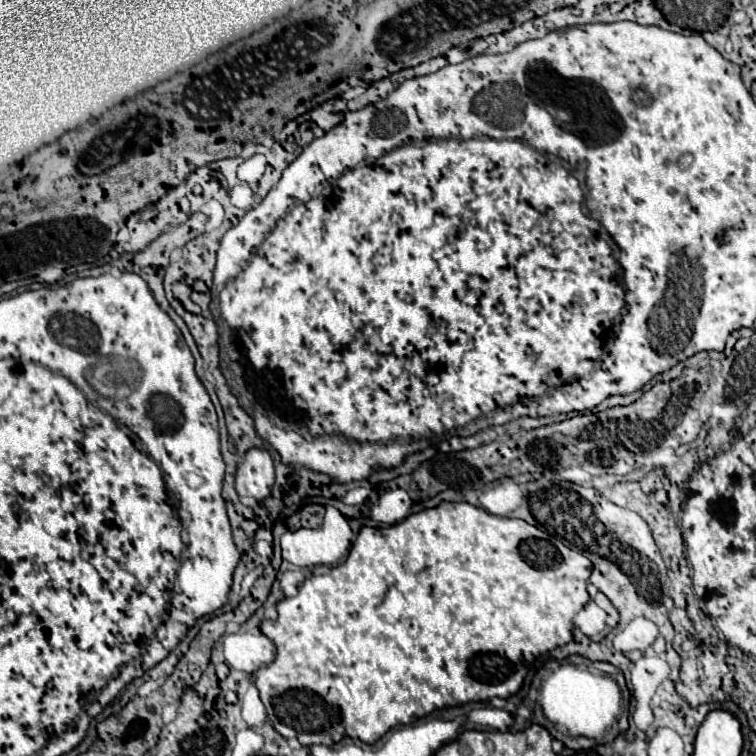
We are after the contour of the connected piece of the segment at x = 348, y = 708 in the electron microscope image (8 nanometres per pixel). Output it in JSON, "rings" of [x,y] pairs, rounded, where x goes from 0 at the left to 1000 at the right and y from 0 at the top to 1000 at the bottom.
{"rings":[[[582,664],[577,672],[563,672],[558,677],[542,680],[532,690],[513,698],[479,696],[479,701],[471,709],[471,717],[466,720],[460,738],[452,746],[442,749],[434,759],[402,765],[394,788],[376,791],[365,799],[368,817],[365,820],[352,817],[344,825],[347,839],[360,844],[360,849],[365,852],[365,870],[360,878],[341,884],[336,889],[336,905],[344,915],[344,926],[352,934],[360,960],[376,976],[389,974],[399,987],[413,987],[413,984],[437,987],[452,979],[455,974],[476,976],[484,984],[495,984],[516,963],[529,958],[545,958],[548,952],[579,937],[608,934],[616,929],[638,929],[653,921],[675,923],[690,907],[696,884],[704,878],[706,870],[725,865],[728,860],[746,854],[757,847],[757,817],[780,794],[775,783],[780,757],[783,757],[783,743],[775,735],[770,735],[765,728],[746,722],[738,712],[717,704],[714,698],[693,688],[661,685],[619,664]]]}

